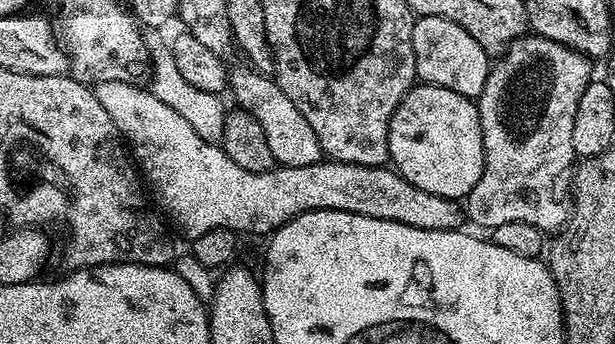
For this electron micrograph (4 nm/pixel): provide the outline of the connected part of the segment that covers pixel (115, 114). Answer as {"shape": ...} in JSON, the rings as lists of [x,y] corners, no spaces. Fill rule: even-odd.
{"shape":[[[108,80],[102,81],[101,83],[95,84],[94,90],[96,96],[98,97],[98,101],[102,105],[102,109],[106,109],[106,113],[110,113],[110,121],[114,121],[114,125],[116,126],[117,132],[122,136],[125,144],[130,148],[131,154],[134,156],[135,162],[138,164],[139,170],[142,172],[143,178],[144,175],[148,178],[148,183],[150,186],[156,190],[156,195],[160,198],[160,203],[162,206],[165,207],[166,210],[169,211],[170,214],[176,218],[176,223],[180,227],[185,227],[186,230],[189,231],[189,236],[195,237],[201,235],[202,233],[210,233],[210,229],[222,229],[223,227],[227,229],[227,231],[235,231],[237,233],[243,233],[243,231],[249,231],[252,235],[264,235],[267,236],[269,233],[277,231],[278,228],[281,227],[283,223],[288,223],[295,217],[295,215],[301,215],[302,213],[306,213],[307,211],[349,211],[350,213],[358,213],[359,215],[365,215],[366,217],[378,217],[379,219],[385,219],[386,221],[398,221],[402,225],[414,225],[414,229],[442,229],[443,231],[454,231],[457,230],[461,226],[460,223],[460,215],[462,219],[462,207],[457,200],[454,199],[447,199],[446,197],[438,197],[434,193],[426,193],[426,189],[418,189],[418,185],[410,185],[410,181],[406,181],[395,169],[389,169],[387,166],[383,167],[367,167],[366,165],[354,165],[353,163],[338,163],[335,161],[321,161],[319,163],[311,163],[310,165],[299,166],[297,168],[290,168],[290,167],[282,167],[276,165],[273,167],[271,171],[266,172],[251,172],[247,169],[242,169],[241,166],[236,165],[234,161],[227,156],[227,153],[224,152],[223,148],[220,145],[215,143],[207,143],[202,137],[198,137],[198,133],[194,133],[194,129],[190,129],[189,123],[186,121],[186,117],[182,117],[182,113],[174,113],[174,109],[170,109],[170,105],[166,105],[166,101],[158,101],[158,97],[153,95],[151,90],[144,89],[144,91],[139,91],[140,88],[137,86],[135,82],[128,82],[128,81],[120,81],[120,80]]]}

